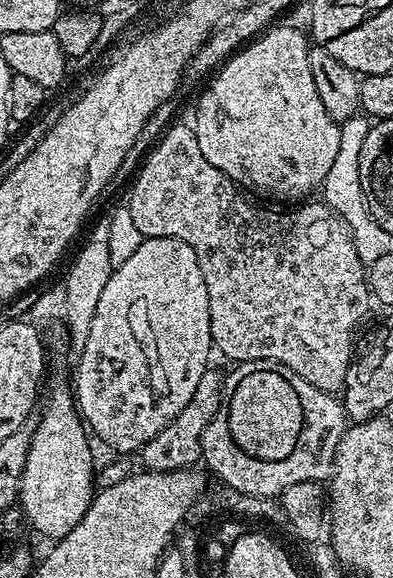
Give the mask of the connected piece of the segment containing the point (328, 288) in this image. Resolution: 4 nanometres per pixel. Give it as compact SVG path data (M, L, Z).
M189 123L172 124L165 129L167 132L159 138L158 145L151 152L149 149L145 153L144 159L137 169L138 177L135 178L134 185L130 188L128 207L132 214L132 222L136 222L136 230L140 230L140 234L144 238L152 236L180 238L180 242L188 242L188 246L192 246L192 250L196 250L196 262L200 262L200 274L204 274L204 282L208 286L210 338L213 347L217 351L219 348L230 359L230 362L243 360L280 362L284 366L288 366L288 370L296 370L296 374L300 374L300 378L304 378L304 382L312 382L312 386L316 386L320 391L337 393L345 385L346 371L352 363L350 351L354 348L354 327L365 318L366 311L369 310L370 304L372 305L370 285L366 282L367 269L362 263L360 254L356 254L356 246L352 242L352 234L348 230L348 226L325 202L317 202L318 204L302 202L297 206L287 207L290 209L282 213L278 213L274 208L257 208L252 201L242 197L245 195L234 183L234 180L228 178L228 174L216 170L216 166L212 166L212 162L208 162L208 158L204 158L204 154L200 150L200 142L196 142L196 134Z

